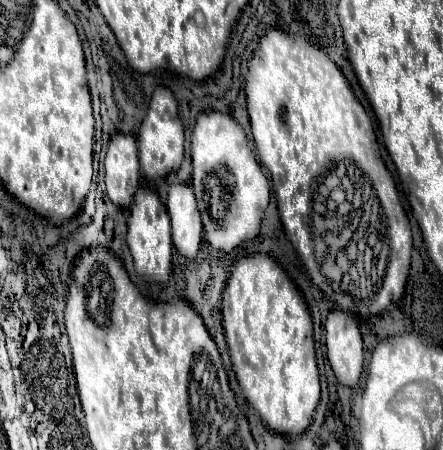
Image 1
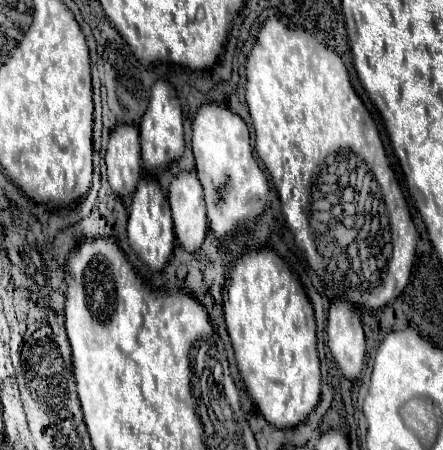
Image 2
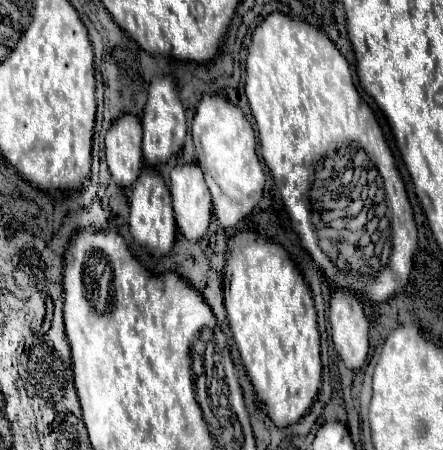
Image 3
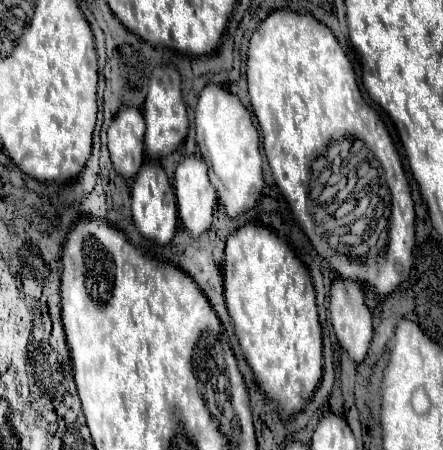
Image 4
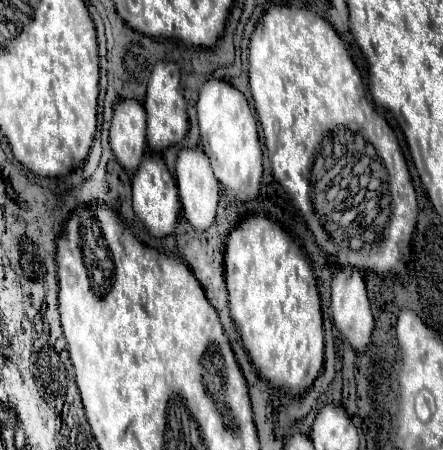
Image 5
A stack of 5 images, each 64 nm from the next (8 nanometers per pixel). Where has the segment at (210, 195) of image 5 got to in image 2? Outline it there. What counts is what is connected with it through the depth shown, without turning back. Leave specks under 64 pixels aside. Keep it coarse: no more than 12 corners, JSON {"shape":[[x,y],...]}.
{"shape":[[194,172],[168,190],[174,234],[186,252],[204,242],[208,220]]}

